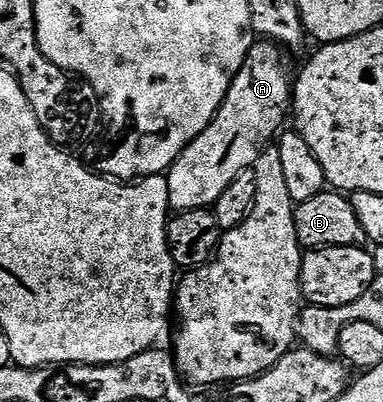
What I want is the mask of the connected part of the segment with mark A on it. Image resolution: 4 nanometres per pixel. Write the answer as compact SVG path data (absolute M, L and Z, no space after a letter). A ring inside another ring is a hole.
M267 39L256 40L251 46L245 63L241 63L241 71L237 71L209 127L205 127L205 131L201 131L201 135L197 135L197 139L193 139L193 143L181 151L165 174L172 210L214 206L215 201L221 199L221 191L225 191L225 187L229 187L229 183L233 183L241 171L252 168L270 142L267 140L271 136L272 140L280 132L279 124L286 113L288 116L293 101L293 85L289 77L287 81L282 55L280 46Z

